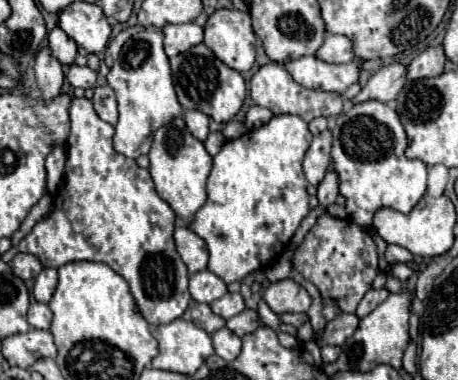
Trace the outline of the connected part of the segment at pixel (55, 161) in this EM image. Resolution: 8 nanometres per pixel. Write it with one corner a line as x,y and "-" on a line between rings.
55,147
47,161
45,161
45,169
47,169
47,191
49,193
57,193
61,181
63,181
63,165
65,165
65,149
63,147

